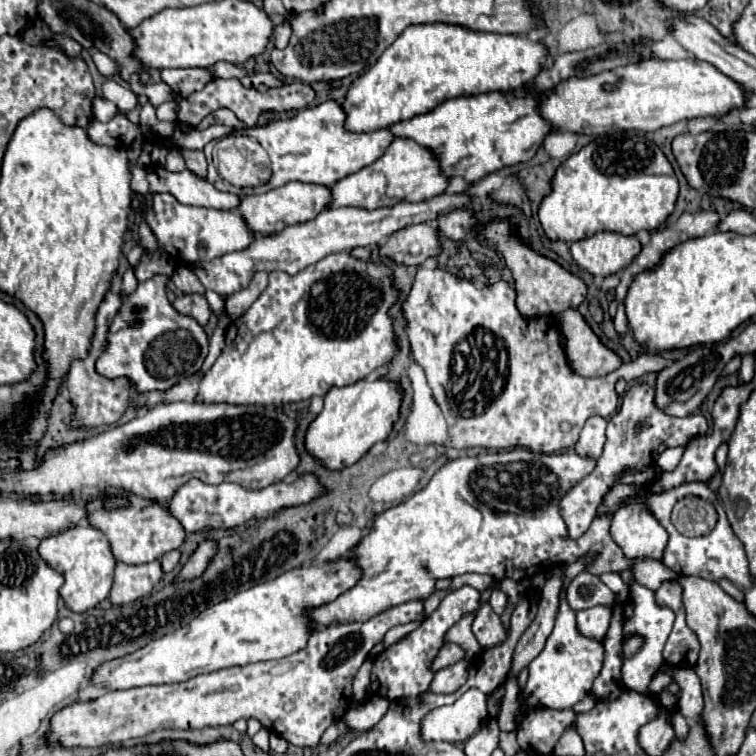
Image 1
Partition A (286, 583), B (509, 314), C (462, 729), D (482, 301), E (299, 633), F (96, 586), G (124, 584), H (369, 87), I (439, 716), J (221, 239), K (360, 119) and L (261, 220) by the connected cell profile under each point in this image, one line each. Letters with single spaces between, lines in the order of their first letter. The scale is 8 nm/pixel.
A E
B D
C I
F
G
H K
J
L

